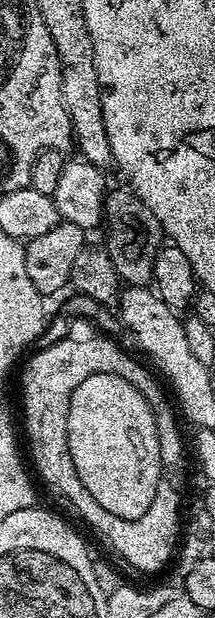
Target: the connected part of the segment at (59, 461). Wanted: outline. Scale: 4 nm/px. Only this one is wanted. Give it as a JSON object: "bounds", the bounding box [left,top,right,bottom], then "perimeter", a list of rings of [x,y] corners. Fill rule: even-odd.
{"bounds":[22,364,184,573],"perimeter":[[[23,364],[22,373],[22,413],[26,416],[26,437],[30,440],[30,457],[34,460],[33,472],[38,472],[37,480],[47,485],[52,492],[70,505],[131,565],[142,573],[154,573],[166,564],[171,564],[180,545],[180,530],[184,525],[184,505],[178,502],[178,493],[169,480],[163,479],[156,487],[156,499],[152,507],[140,515],[140,519],[103,519],[96,499],[88,495],[88,487],[80,483],[68,451],[68,407],[70,396],[84,379],[88,379],[90,369],[31,369]]]}

